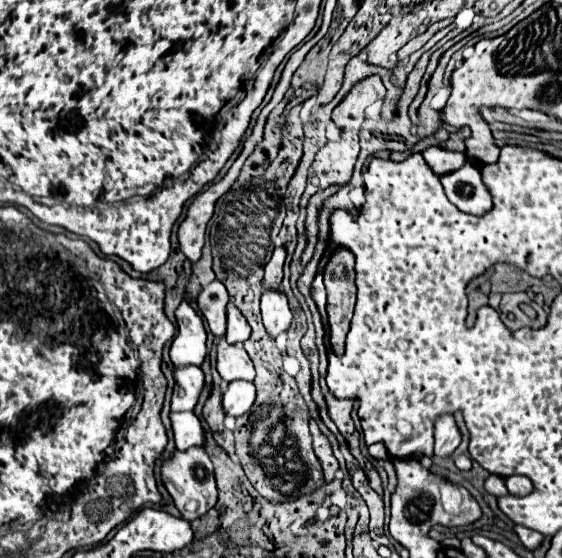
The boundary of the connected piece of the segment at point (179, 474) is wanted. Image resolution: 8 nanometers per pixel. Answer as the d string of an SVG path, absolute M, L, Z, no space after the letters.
M190 447L188 451L174 451L174 455L162 463L160 475L164 487L174 499L176 509L182 513L186 521L194 521L202 517L204 513L208 513L208 509L216 505L218 489L214 481L214 469L212 469L212 461L208 459L202 447Z

